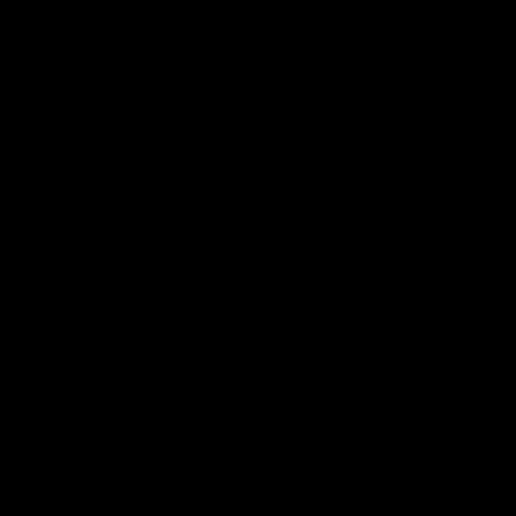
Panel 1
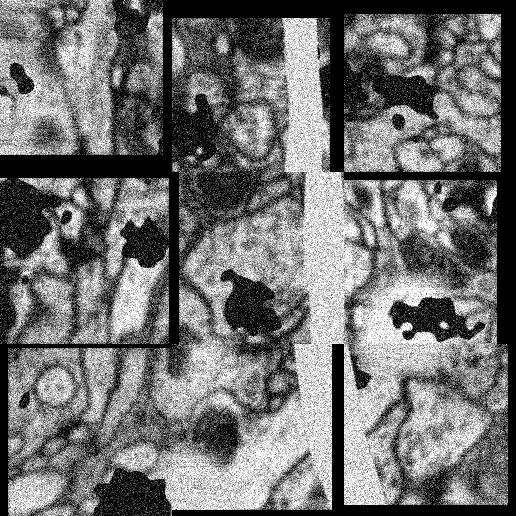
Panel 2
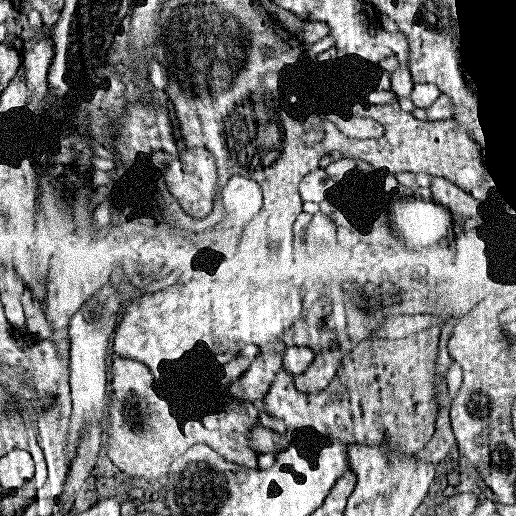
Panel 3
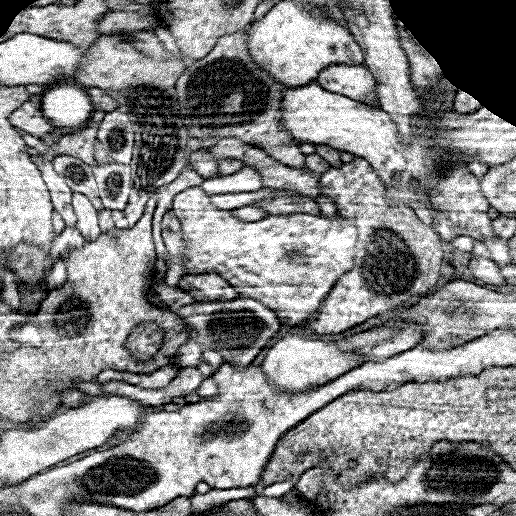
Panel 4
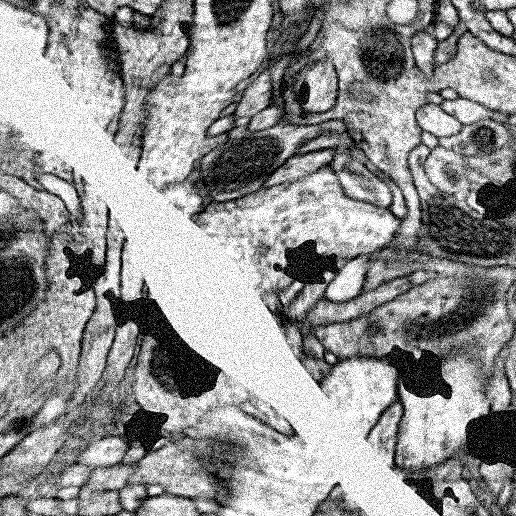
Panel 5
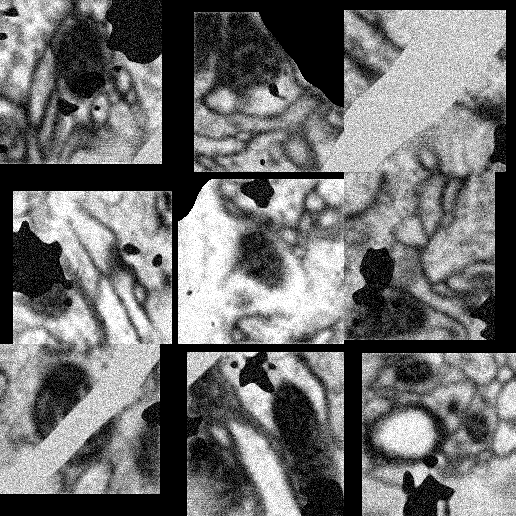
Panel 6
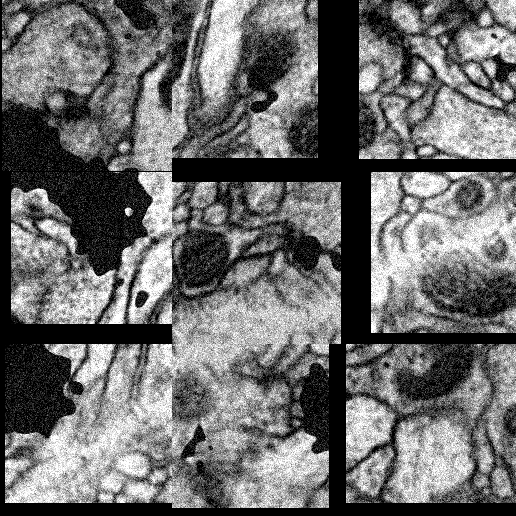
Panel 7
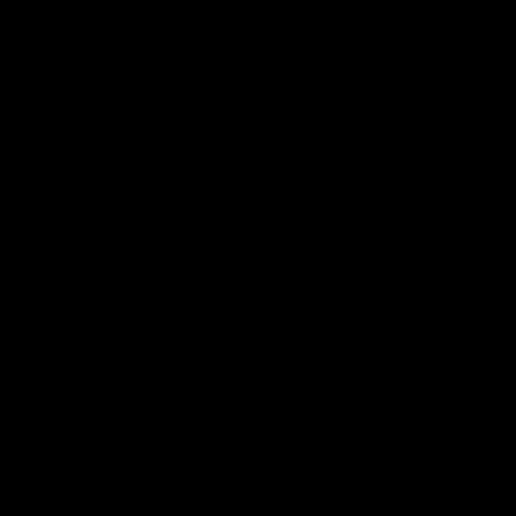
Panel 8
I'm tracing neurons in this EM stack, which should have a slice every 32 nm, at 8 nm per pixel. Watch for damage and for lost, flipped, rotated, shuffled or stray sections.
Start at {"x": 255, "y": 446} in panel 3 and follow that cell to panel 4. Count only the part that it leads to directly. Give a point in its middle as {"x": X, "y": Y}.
{"x": 332, "y": 157}

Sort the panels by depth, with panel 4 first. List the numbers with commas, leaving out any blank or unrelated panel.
4, 7, 5, 6, 2, 3

